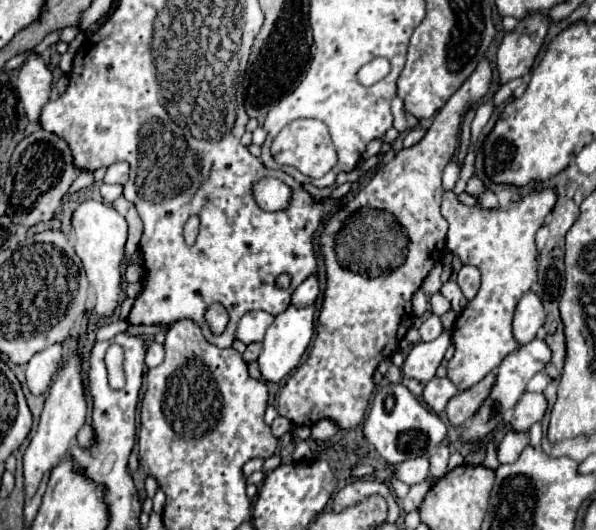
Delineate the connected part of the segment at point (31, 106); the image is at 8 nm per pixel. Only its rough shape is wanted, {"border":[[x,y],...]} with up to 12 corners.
{"border":[[38,53],[22,63],[18,95],[28,119],[48,103],[52,73]]}

